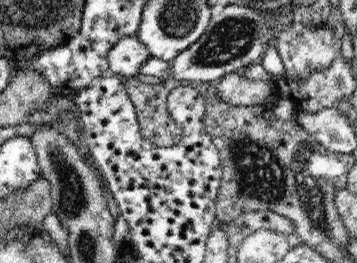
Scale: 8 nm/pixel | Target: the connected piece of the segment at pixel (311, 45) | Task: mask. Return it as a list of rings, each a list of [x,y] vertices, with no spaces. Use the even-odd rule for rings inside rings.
[[[296,20],[291,26],[283,29],[275,46],[281,56],[284,73],[290,75],[291,79],[297,79],[297,77],[309,75],[311,71],[323,71],[323,69],[327,69],[340,55],[341,40],[326,25],[309,29]]]

